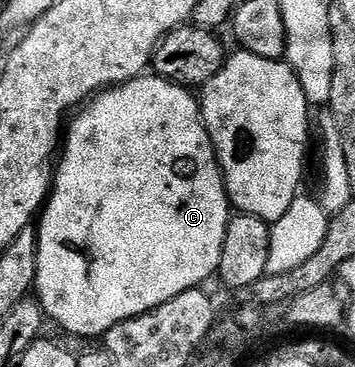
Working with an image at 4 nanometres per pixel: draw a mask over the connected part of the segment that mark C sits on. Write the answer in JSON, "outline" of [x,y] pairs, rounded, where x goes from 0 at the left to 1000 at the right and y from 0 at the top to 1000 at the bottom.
{"outline":[[[442,204],[377,210],[344,232],[315,232],[307,243],[265,256],[194,322],[180,351],[180,381],[169,395],[169,436],[146,480],[141,534],[130,540],[113,580],[118,605],[101,613],[107,638],[107,736],[96,760],[101,817],[118,831],[144,877],[155,875],[186,907],[208,918],[285,921],[327,880],[372,869],[473,826],[496,804],[532,787],[577,779],[580,763],[614,741],[623,678],[631,673],[637,629],[654,589],[648,537],[637,529],[637,501],[614,425],[597,401],[597,379],[569,330],[569,289],[532,240]]]}

